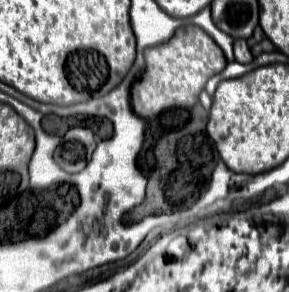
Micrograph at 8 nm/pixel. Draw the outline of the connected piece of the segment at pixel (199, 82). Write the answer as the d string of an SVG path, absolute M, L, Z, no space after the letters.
M187 25L179 27L167 43L149 47L145 51L145 63L147 67L143 77L131 87L133 111L143 119L155 117L165 109L193 107L199 101L199 93L205 89L205 83L225 69L227 59L221 47L201 27Z

